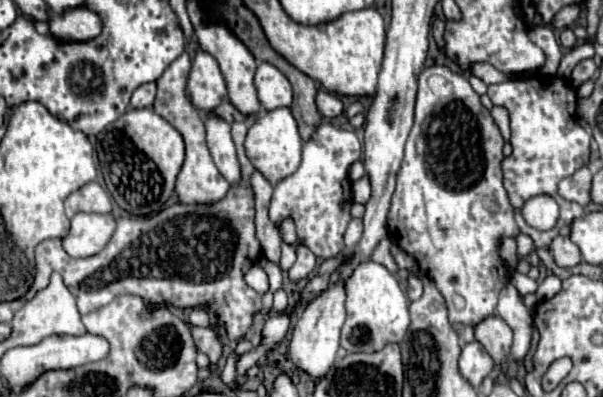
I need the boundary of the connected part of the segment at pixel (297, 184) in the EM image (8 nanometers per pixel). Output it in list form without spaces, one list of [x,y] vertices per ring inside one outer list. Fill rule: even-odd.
[[[324,121],[314,131],[312,139],[304,143],[302,163],[298,171],[288,175],[274,187],[270,203],[270,219],[276,225],[280,225],[282,219],[292,217],[296,223],[298,237],[320,259],[334,257],[344,247],[344,231],[352,219],[350,217],[352,183],[348,179],[348,169],[360,157],[362,157],[362,145],[354,135],[354,131],[338,129]]]

